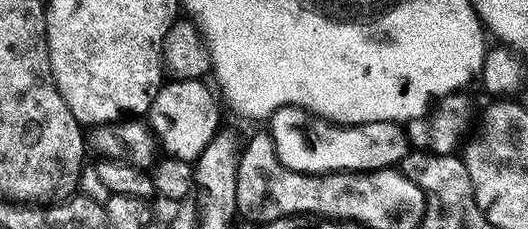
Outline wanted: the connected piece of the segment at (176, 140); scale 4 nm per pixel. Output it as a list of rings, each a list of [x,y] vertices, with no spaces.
[[[191,79],[190,81],[168,81],[168,82],[165,82],[164,86],[161,87],[160,89],[160,92],[158,92],[158,94],[156,94],[156,100],[154,101],[154,105],[152,106],[152,110],[150,112],[150,128],[151,128],[151,132],[155,138],[155,142],[157,144],[159,144],[159,146],[162,148],[162,146],[164,146],[164,155],[167,156],[167,158],[170,158],[170,159],[177,159],[178,161],[182,161],[182,162],[186,162],[186,163],[189,163],[189,164],[195,164],[196,160],[197,159],[200,159],[202,157],[202,153],[206,153],[206,149],[210,149],[210,141],[214,141],[214,137],[216,135],[219,135],[221,130],[222,130],[222,124],[220,124],[220,107],[221,107],[221,104],[218,102],[218,99],[217,99],[217,96],[214,94],[214,91],[213,91],[213,95],[212,96],[212,91],[210,88],[208,88],[209,84],[207,82],[204,82],[204,81],[201,81],[201,80],[198,80],[198,79]]]

